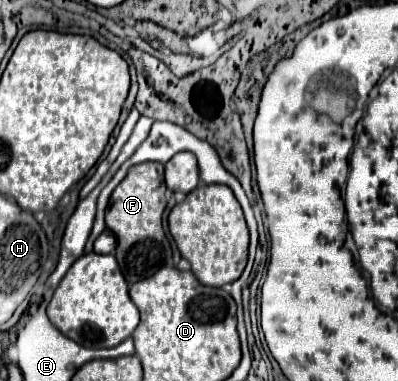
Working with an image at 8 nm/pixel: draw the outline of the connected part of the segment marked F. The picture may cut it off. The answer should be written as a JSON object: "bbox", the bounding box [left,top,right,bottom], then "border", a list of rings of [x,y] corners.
{"bbox":[106,163,172,285],"border":[[[140,163],[130,167],[128,175],[114,189],[108,213],[106,227],[116,235],[116,261],[128,285],[134,285],[140,279],[154,275],[164,263],[172,265],[170,243],[162,229],[162,213],[166,209],[166,185],[164,185],[164,167],[160,163]]]}

